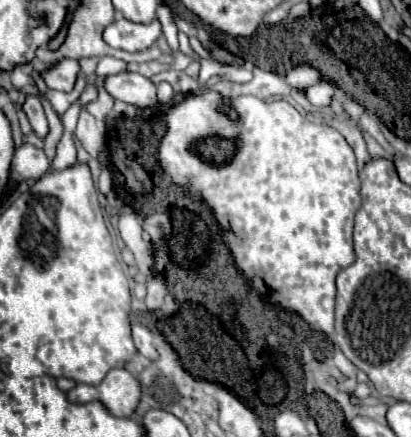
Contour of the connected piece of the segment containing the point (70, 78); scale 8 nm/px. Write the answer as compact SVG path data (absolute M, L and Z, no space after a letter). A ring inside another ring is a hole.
M61 59L55 65L43 67L39 71L45 85L49 89L59 89L59 91L71 91L77 73L79 73L79 63L75 59Z

